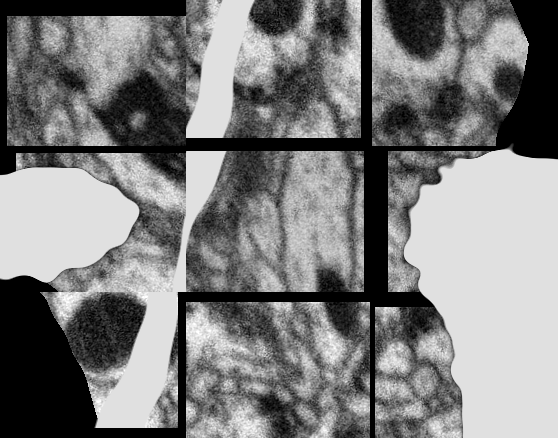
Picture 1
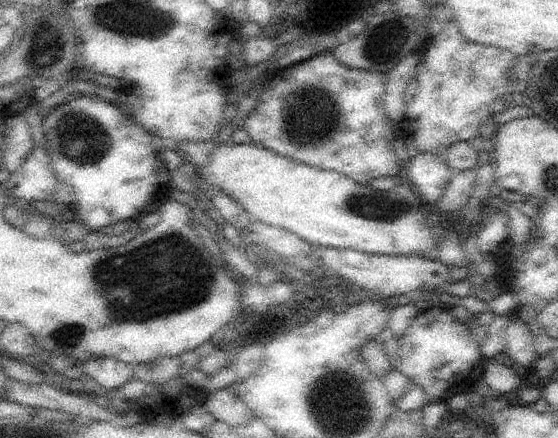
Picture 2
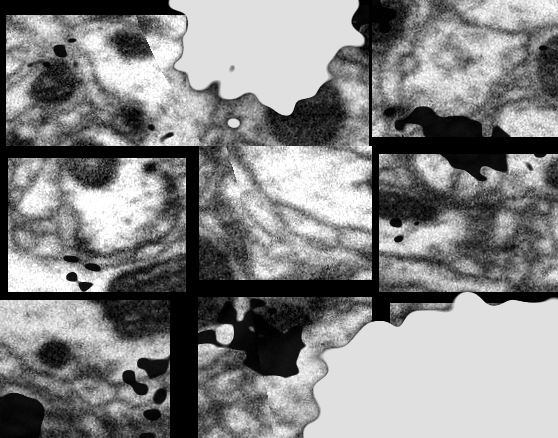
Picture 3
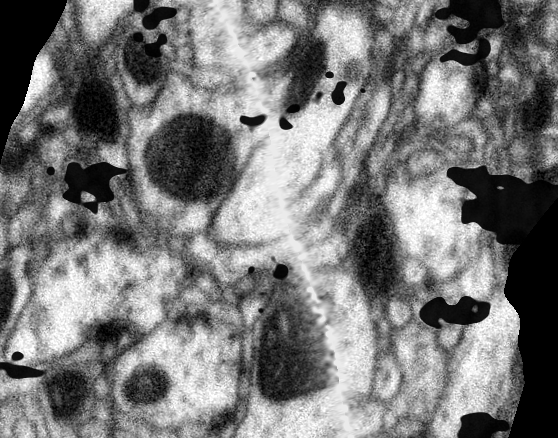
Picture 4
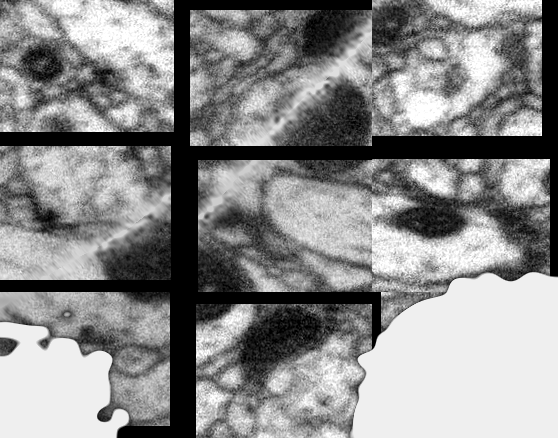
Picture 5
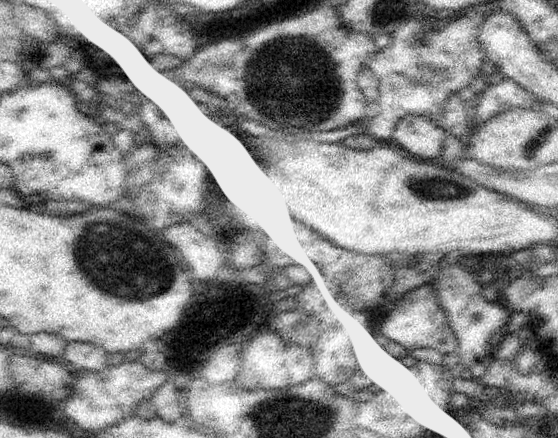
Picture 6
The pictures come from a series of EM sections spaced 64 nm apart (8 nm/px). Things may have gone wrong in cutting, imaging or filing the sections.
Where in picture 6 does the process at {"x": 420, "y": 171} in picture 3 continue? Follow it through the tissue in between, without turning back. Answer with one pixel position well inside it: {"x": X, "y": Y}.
{"x": 420, "y": 135}

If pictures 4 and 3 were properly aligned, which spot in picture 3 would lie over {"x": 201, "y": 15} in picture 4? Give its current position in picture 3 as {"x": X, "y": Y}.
{"x": 447, "y": 64}

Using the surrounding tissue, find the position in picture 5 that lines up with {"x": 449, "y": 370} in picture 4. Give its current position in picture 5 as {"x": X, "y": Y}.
{"x": 162, "y": 415}

